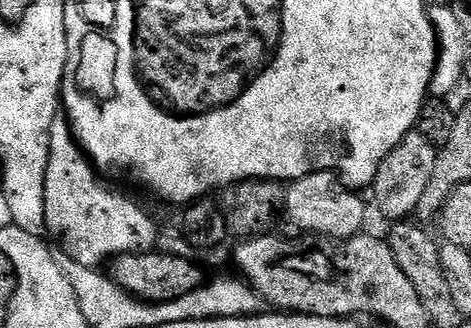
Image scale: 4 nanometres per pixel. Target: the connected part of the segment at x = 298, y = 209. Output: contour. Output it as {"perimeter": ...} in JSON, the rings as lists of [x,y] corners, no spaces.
{"perimeter":[[[313,172],[299,180],[289,181],[284,216],[302,231],[299,233],[341,242],[363,231],[366,204],[358,196],[361,195],[347,188],[333,172]]]}

